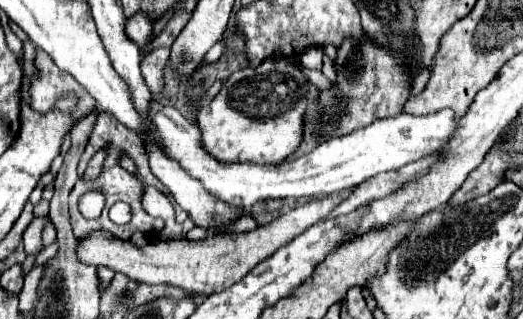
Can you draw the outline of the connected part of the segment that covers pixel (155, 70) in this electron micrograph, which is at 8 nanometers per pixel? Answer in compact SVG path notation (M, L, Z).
M155 49L153 53L149 53L143 61L141 61L141 73L143 79L149 87L149 91L153 95L159 95L165 89L165 77L163 77L163 69L169 61L169 49Z

